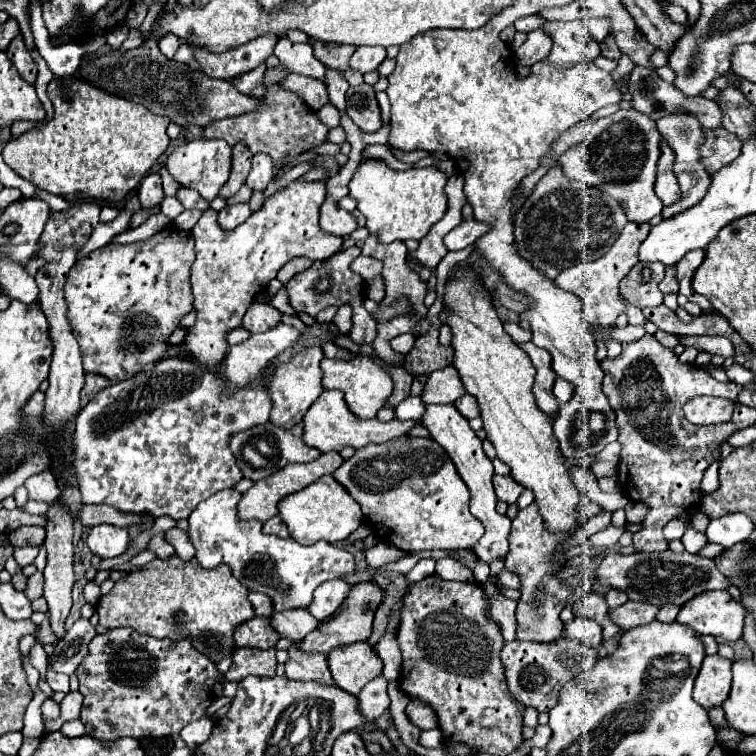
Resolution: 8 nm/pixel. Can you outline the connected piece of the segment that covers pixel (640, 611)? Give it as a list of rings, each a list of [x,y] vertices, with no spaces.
[[[628,600],[620,608],[610,608],[608,616],[612,616],[612,622],[618,624],[622,630],[630,630],[634,626],[648,624],[656,618],[658,606],[652,606],[648,602],[632,602]]]

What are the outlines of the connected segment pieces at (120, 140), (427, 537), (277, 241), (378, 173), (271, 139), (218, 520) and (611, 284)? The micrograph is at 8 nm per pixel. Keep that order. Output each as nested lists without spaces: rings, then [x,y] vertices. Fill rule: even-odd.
[[[76,74],[52,78],[46,94],[54,104],[52,120],[42,128],[32,128],[20,134],[2,150],[4,162],[18,176],[30,180],[40,190],[64,196],[68,200],[96,198],[120,204],[124,196],[140,184],[140,180],[148,174],[148,170],[156,164],[156,160],[166,152],[170,144],[170,138],[166,136],[170,120],[166,116],[156,116],[148,108],[140,108],[130,100],[112,96],[110,92],[100,92],[100,88],[88,84],[88,80],[80,80],[80,76]]]
[[[400,436],[400,440],[358,448],[332,476],[360,502],[378,538],[400,550],[472,548],[484,534],[484,526],[468,510],[468,486],[460,480],[450,456],[432,438]]]
[[[292,180],[232,232],[224,232],[224,228],[220,228],[216,210],[208,208],[200,216],[192,228],[196,240],[196,262],[192,264],[190,276],[196,324],[186,334],[184,354],[192,354],[208,368],[218,366],[228,352],[228,344],[224,340],[226,332],[242,324],[242,316],[252,304],[254,296],[266,290],[268,282],[276,278],[278,270],[290,258],[306,256],[310,260],[324,260],[340,250],[342,238],[326,234],[318,226],[320,204],[324,200],[326,184],[322,180]]]
[[[368,158],[364,162],[360,162],[360,166],[356,168],[356,174],[350,180],[350,196],[356,200],[358,210],[366,216],[366,228],[370,230],[370,234],[378,236],[384,242],[394,242],[394,240],[422,240],[430,226],[434,222],[438,222],[444,212],[446,212],[446,194],[444,194],[444,186],[446,186],[446,176],[436,168],[436,166],[426,166],[426,168],[410,168],[410,170],[392,170],[384,160],[380,158]]]
[[[270,86],[268,92],[264,94],[264,106],[260,106],[256,112],[212,122],[208,128],[204,128],[202,134],[206,138],[222,138],[230,146],[234,146],[236,142],[244,142],[252,154],[266,152],[272,156],[272,160],[276,164],[286,154],[292,160],[294,156],[326,142],[328,128],[316,118],[316,112],[312,108],[308,108],[296,94],[282,90],[278,86]]]
[[[220,490],[202,500],[190,514],[188,540],[194,544],[196,560],[204,568],[216,568],[222,562],[228,564],[232,576],[242,586],[270,596],[274,610],[308,608],[314,590],[322,582],[354,572],[354,556],[348,550],[336,548],[334,544],[322,540],[312,546],[304,546],[292,538],[284,540],[274,534],[266,536],[260,522],[238,520],[237,503],[241,497],[242,494],[236,490]]]
[[[628,222],[620,234],[620,238],[616,240],[616,244],[610,248],[608,254],[604,254],[600,260],[596,262],[582,262],[582,264],[574,264],[566,270],[562,270],[554,284],[574,292],[580,302],[582,302],[582,310],[584,310],[584,320],[590,324],[600,324],[600,326],[612,326],[618,318],[618,314],[626,312],[624,304],[620,302],[620,294],[618,294],[618,284],[620,280],[630,272],[630,268],[638,262],[636,260],[636,252],[640,248],[640,244],[646,240],[648,232],[650,232],[650,224],[632,224]]]

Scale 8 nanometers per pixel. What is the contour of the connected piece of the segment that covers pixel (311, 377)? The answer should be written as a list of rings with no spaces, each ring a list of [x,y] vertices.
[[[314,346],[314,348],[308,348],[308,350],[300,352],[300,354],[296,354],[288,364],[278,364],[278,368],[268,378],[268,392],[272,396],[270,422],[274,422],[276,426],[292,428],[296,422],[302,420],[306,410],[312,406],[312,402],[324,390],[324,386],[322,386],[322,370],[320,370],[320,360],[322,358],[324,358],[322,350],[318,346]]]

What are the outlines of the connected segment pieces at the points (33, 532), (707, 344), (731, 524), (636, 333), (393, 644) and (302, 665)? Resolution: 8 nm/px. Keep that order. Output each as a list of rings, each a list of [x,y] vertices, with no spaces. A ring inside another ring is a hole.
[[[22,526],[16,528],[8,534],[10,544],[14,548],[22,548],[22,546],[42,546],[44,542],[44,528],[38,526]]]
[[[684,336],[684,346],[696,346],[698,350],[706,350],[710,354],[720,354],[722,358],[732,358],[734,348],[732,342],[724,336]]]
[[[736,512],[736,514],[728,514],[716,520],[710,520],[706,528],[706,538],[708,542],[716,542],[724,548],[730,548],[736,542],[748,540],[752,528],[754,528],[754,522],[748,516]]]
[[[628,324],[626,328],[616,328],[614,332],[614,338],[616,340],[622,340],[622,342],[632,342],[632,340],[638,340],[640,336],[644,336],[644,328],[642,326],[632,326]]]
[[[384,634],[380,638],[380,642],[376,644],[376,654],[384,662],[384,672],[382,674],[388,680],[398,678],[400,676],[400,668],[402,668],[402,652],[400,652],[400,646],[398,646],[394,634]]]
[[[294,642],[288,648],[286,676],[292,680],[320,680],[324,684],[334,684],[332,674],[326,664],[326,654],[320,652],[304,652],[300,642]]]

